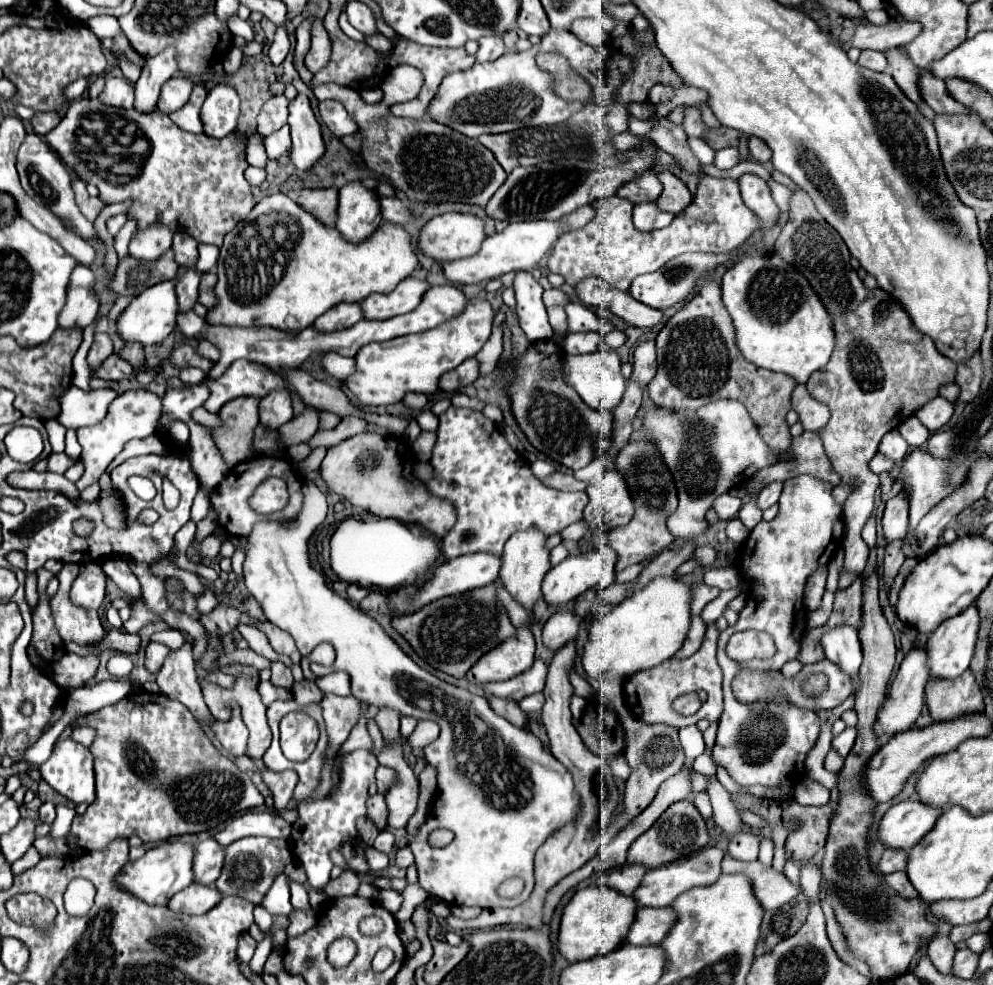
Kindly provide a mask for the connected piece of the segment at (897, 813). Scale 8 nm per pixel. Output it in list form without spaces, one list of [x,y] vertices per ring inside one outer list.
[[[905,800],[891,806],[879,822],[877,840],[885,848],[909,850],[931,830],[937,822],[939,810],[931,810],[931,806],[923,806],[915,800]]]

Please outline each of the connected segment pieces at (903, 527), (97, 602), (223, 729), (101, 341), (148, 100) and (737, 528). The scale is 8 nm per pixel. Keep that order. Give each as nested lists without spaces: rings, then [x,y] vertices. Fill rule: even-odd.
[[[897,494],[887,502],[885,514],[883,514],[883,532],[887,542],[905,538],[909,530],[909,498],[905,494]]]
[[[83,562],[79,576],[75,578],[69,598],[79,608],[99,608],[105,596],[105,574],[99,564],[95,562]]]
[[[233,714],[229,722],[213,722],[211,732],[217,736],[219,744],[233,756],[243,756],[247,748],[247,726],[241,720],[241,714]]]
[[[95,334],[95,340],[93,340],[93,346],[89,350],[89,356],[87,356],[87,362],[89,362],[89,368],[91,372],[95,372],[101,362],[113,354],[113,342],[111,342],[111,336],[109,334]]]
[[[167,48],[159,56],[147,60],[147,68],[135,84],[135,110],[141,114],[153,112],[157,108],[161,84],[177,72],[179,70],[175,62],[175,48]]]
[[[734,518],[728,522],[726,527],[727,537],[730,540],[733,540],[733,542],[735,542],[736,544],[745,542],[745,540],[747,539],[745,532],[746,529],[739,518]]]

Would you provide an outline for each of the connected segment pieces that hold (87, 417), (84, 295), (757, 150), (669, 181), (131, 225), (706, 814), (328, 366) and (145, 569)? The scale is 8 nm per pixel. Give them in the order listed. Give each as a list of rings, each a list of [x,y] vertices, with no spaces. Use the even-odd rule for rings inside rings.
[[[71,386],[63,398],[61,398],[61,412],[57,416],[57,422],[61,422],[65,428],[81,428],[81,426],[93,426],[103,420],[107,414],[107,408],[111,400],[117,396],[115,390],[81,390],[77,386]]]
[[[77,264],[71,274],[65,308],[59,314],[61,330],[83,330],[95,320],[99,302],[97,296],[91,292],[93,286],[95,286],[95,274],[91,272],[91,268]]]
[[[749,138],[749,152],[751,152],[751,158],[757,162],[771,160],[771,148],[761,138]]]
[[[667,170],[659,174],[659,180],[663,184],[663,192],[657,198],[657,206],[661,210],[679,214],[691,202],[691,198],[693,198],[689,188],[673,172],[667,172]]]
[[[127,218],[125,226],[123,226],[123,228],[115,234],[115,238],[113,238],[115,250],[117,250],[117,254],[119,254],[121,258],[127,256],[127,244],[129,244],[129,240],[131,240],[131,234],[135,232],[135,226],[137,226],[135,218]]]
[[[697,792],[697,794],[695,794],[693,804],[695,804],[695,808],[701,812],[701,816],[703,816],[705,820],[707,820],[707,818],[711,818],[711,802],[709,802],[707,792]]]
[[[327,352],[327,354],[323,354],[323,358],[321,358],[321,366],[323,366],[323,370],[325,370],[329,376],[335,376],[335,378],[339,378],[339,380],[345,380],[347,376],[353,374],[353,370],[355,370],[355,360],[353,360],[353,358],[345,358],[345,356],[337,354],[337,352]]]
[[[119,556],[123,562],[127,562],[127,566],[131,568],[131,572],[137,576],[137,580],[141,582],[143,588],[143,598],[149,606],[149,610],[155,610],[157,614],[167,610],[167,596],[165,596],[165,584],[163,578],[155,576],[151,572],[151,566],[145,562],[137,562],[131,556]]]

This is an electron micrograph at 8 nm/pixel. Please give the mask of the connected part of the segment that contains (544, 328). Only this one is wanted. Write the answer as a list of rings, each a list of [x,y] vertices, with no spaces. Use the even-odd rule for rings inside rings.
[[[515,272],[513,280],[515,300],[517,300],[517,316],[523,332],[527,334],[529,342],[549,340],[553,336],[553,330],[547,320],[547,312],[541,300],[543,288],[533,278],[531,272]]]

